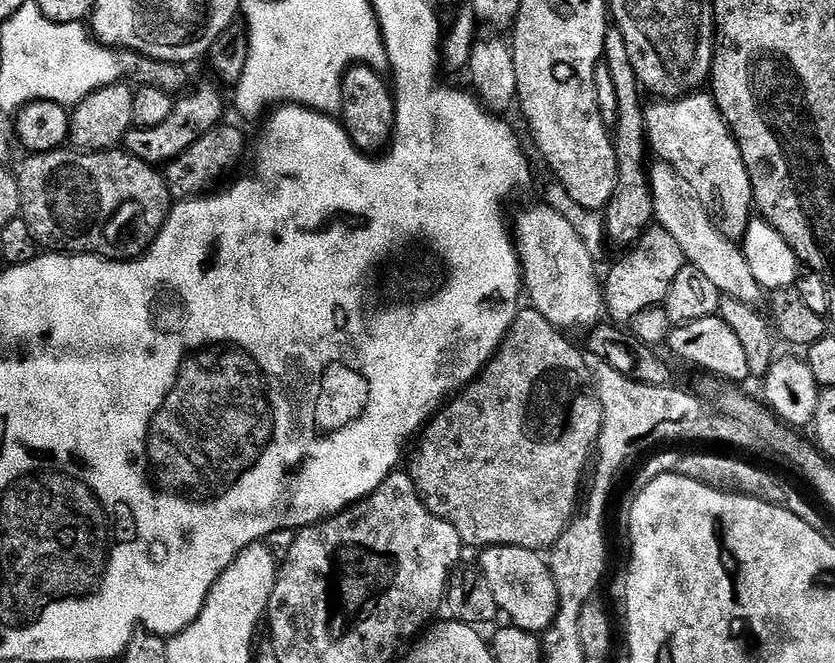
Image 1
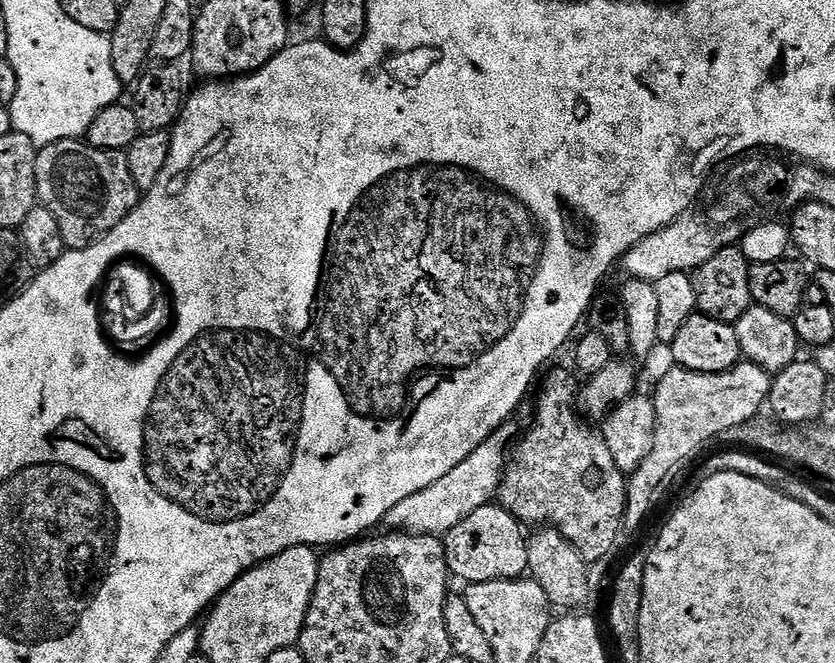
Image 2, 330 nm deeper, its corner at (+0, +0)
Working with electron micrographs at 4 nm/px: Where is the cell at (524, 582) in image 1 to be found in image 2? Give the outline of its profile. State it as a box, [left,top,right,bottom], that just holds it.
[443,502,528,585]

